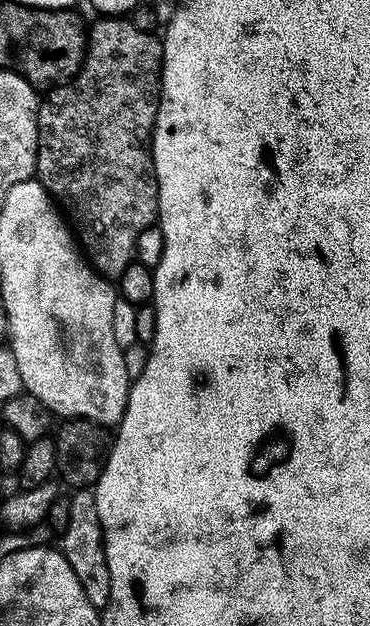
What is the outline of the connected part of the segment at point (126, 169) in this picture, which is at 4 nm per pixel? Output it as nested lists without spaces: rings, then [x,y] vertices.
[[[98,18],[98,21],[88,28],[88,43],[86,45],[86,61],[82,69],[68,83],[51,88],[38,101],[38,157],[34,167],[36,178],[43,184],[51,197],[60,205],[61,211],[68,217],[85,255],[95,272],[107,278],[117,278],[124,274],[129,264],[135,263],[134,251],[138,248],[138,239],[142,231],[150,223],[159,219],[158,214],[158,179],[154,173],[154,153],[152,141],[154,138],[154,122],[158,118],[160,89],[162,86],[162,41],[156,35],[137,28],[130,18]]]

